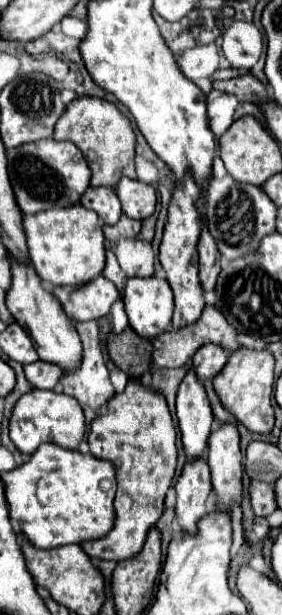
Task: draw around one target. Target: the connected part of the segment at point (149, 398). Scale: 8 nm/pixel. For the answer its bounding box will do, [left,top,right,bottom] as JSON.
[81,381,177,561]

